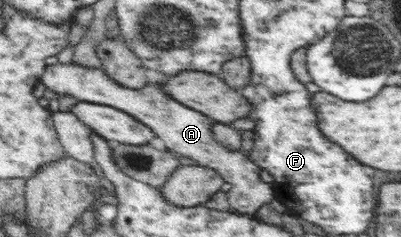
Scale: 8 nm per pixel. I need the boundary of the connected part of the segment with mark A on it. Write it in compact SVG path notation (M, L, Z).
M75 63L46 65L45 72L39 82L51 92L67 95L82 102L101 104L117 108L145 124L157 137L165 143L168 151L187 156L195 164L215 170L227 183L233 185L229 204L236 212L255 216L264 203L269 203L274 196L272 184L261 180L262 169L252 162L249 155L241 151L228 150L213 137L213 120L205 114L196 112L177 100L170 98L161 83L147 83L143 88L127 88L113 81L101 68L89 68Z

